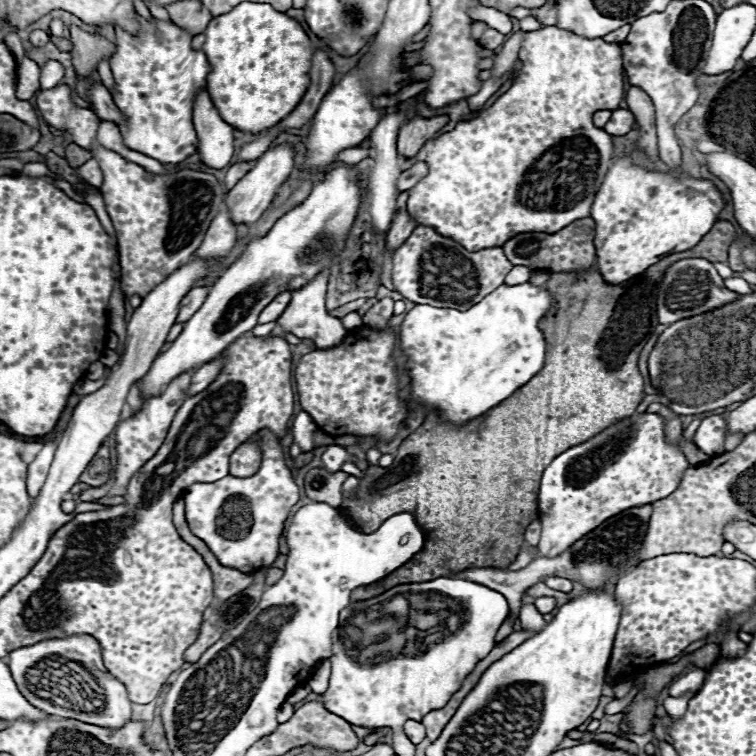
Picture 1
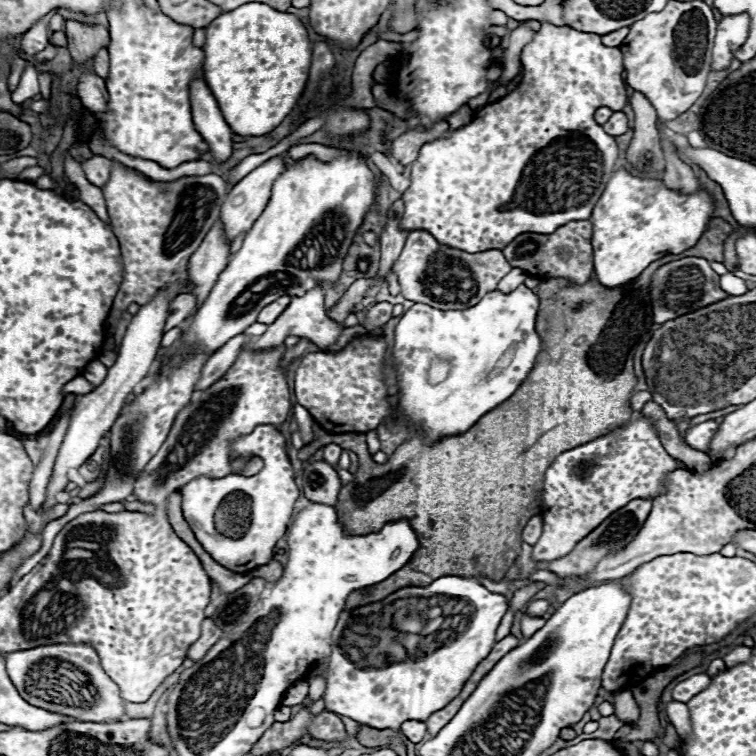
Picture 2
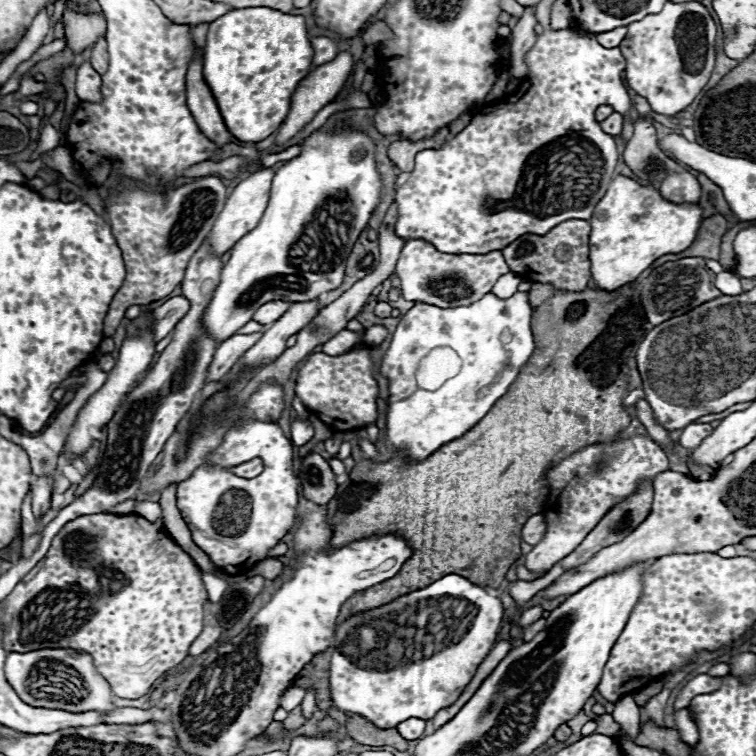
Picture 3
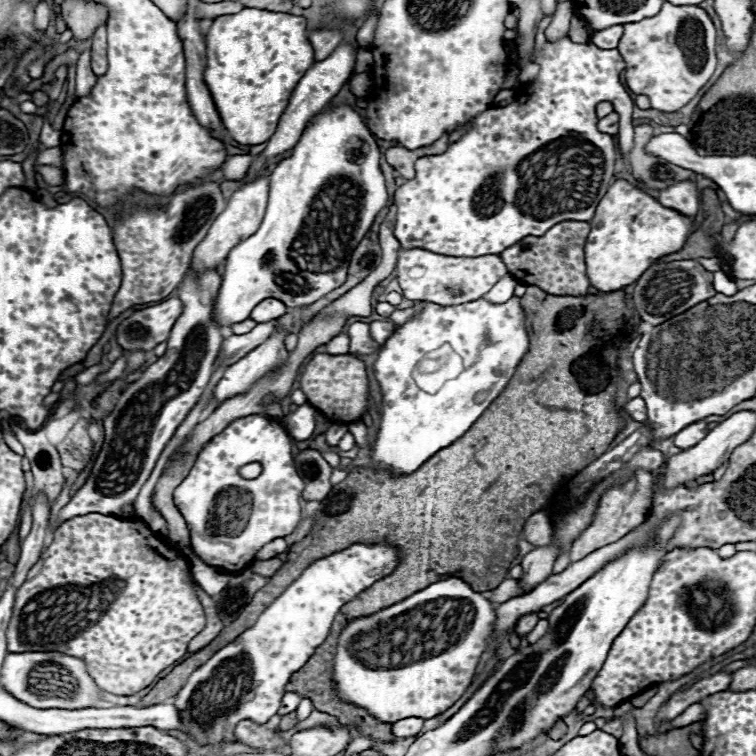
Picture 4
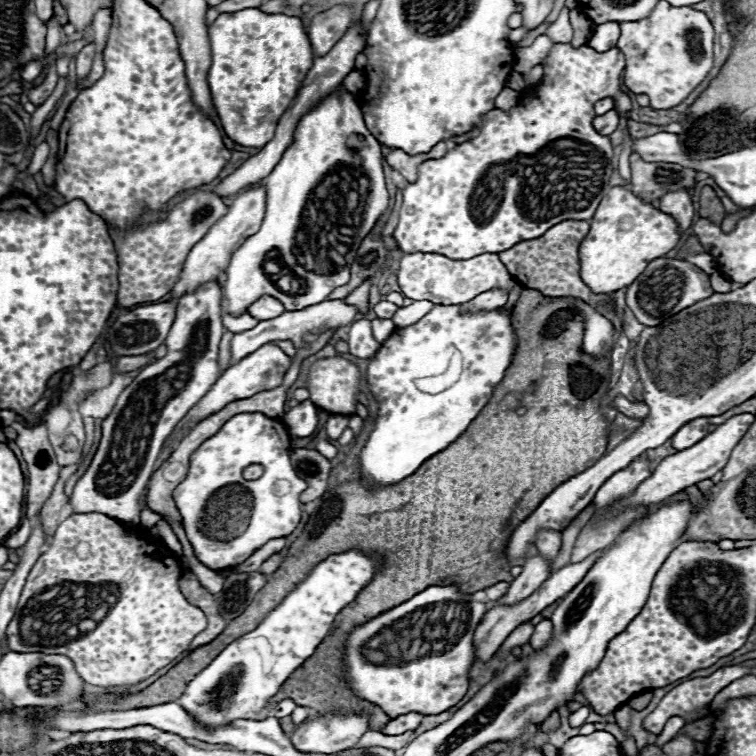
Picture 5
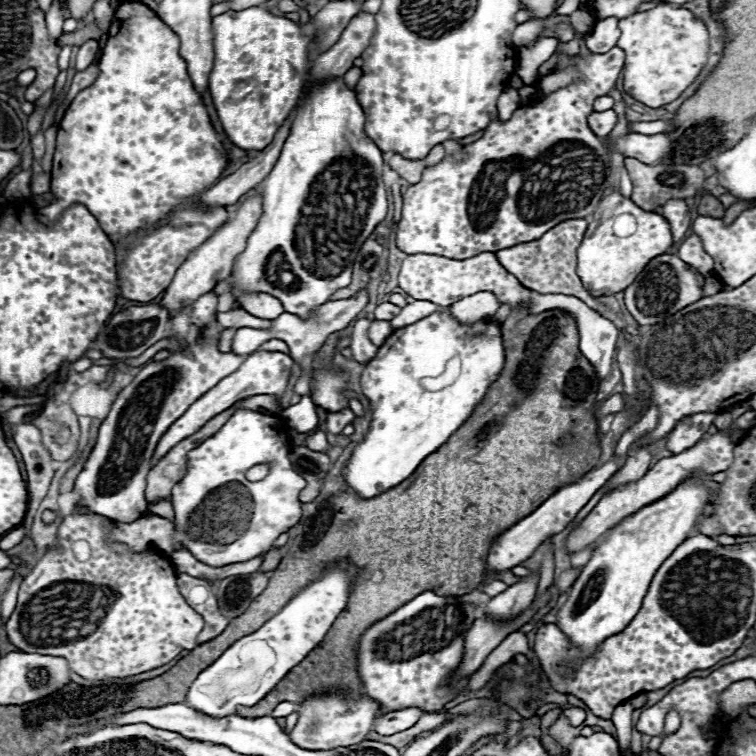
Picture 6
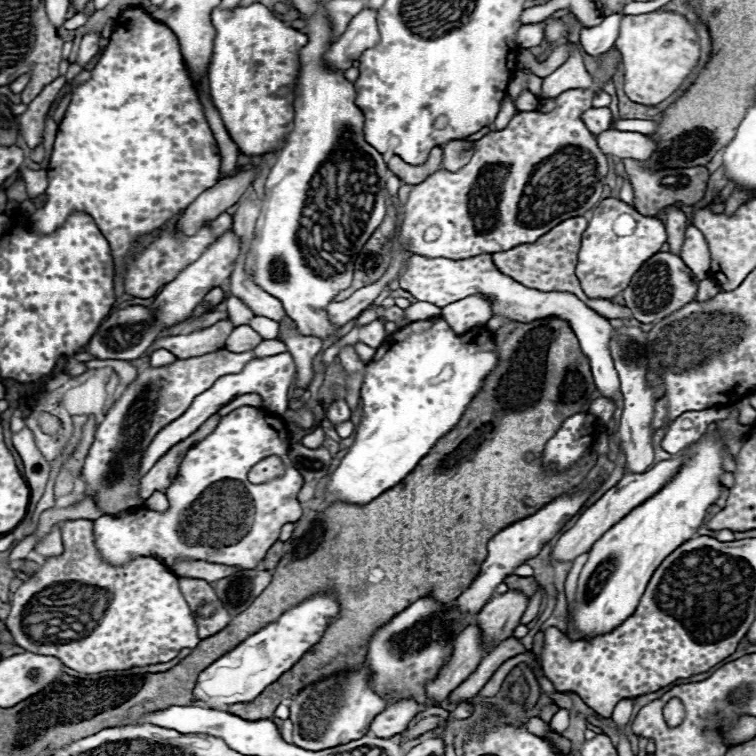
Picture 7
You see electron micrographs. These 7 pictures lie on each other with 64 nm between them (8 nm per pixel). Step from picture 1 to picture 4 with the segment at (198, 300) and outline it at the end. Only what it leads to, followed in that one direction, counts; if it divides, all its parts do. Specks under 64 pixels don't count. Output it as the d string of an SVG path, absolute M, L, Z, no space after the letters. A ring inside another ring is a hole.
M168 298L160 304L136 310L116 328L116 342L122 350L154 350L170 336L172 324L182 314L182 302Z

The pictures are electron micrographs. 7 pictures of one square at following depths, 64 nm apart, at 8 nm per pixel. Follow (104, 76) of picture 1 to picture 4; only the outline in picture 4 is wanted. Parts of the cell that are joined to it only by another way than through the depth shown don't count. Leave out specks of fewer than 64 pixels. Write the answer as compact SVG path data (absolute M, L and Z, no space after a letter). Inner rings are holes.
M98 26L92 36L92 70L96 76L106 72L106 26Z

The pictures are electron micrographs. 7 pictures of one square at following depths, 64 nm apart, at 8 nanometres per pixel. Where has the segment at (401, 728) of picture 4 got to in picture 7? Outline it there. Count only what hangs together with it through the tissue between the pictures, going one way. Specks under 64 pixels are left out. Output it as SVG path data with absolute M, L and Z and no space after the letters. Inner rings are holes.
M416 700L394 702L372 720L370 732L376 734L378 738L392 738L404 732L418 712L420 712L420 704Z

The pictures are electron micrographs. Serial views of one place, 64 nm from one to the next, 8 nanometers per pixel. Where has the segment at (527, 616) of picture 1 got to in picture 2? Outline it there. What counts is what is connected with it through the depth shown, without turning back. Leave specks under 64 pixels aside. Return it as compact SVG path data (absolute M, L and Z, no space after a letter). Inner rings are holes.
M522 616L522 634L524 638L530 638L536 630L540 630L540 626L544 626L544 618L530 618L530 616Z

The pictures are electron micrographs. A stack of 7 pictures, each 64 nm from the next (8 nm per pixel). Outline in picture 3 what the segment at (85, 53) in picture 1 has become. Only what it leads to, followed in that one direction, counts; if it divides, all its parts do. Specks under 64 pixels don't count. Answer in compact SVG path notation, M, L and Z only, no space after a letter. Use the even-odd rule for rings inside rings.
M66 8L62 22L66 28L68 48L72 52L82 52L84 48L94 46L94 42L106 32L104 14L84 14L84 12L74 12L72 8Z

